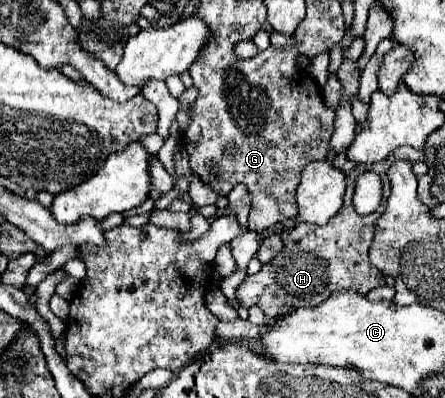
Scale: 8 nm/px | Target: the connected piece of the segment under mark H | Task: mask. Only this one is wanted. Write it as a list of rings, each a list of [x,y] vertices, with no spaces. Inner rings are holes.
[[[356,165],[346,175],[348,185],[344,195],[344,207],[326,225],[320,227],[312,223],[298,223],[294,229],[280,235],[284,239],[284,251],[274,257],[272,263],[262,265],[258,273],[246,275],[244,281],[238,285],[236,299],[242,307],[248,309],[258,303],[264,309],[266,319],[270,321],[288,309],[320,305],[324,299],[330,297],[332,291],[348,289],[366,295],[370,289],[384,285],[384,273],[372,267],[368,259],[368,249],[374,237],[376,219],[384,213],[386,201],[380,201],[380,207],[366,217],[358,215],[352,207],[354,185],[364,169],[364,165]]]

